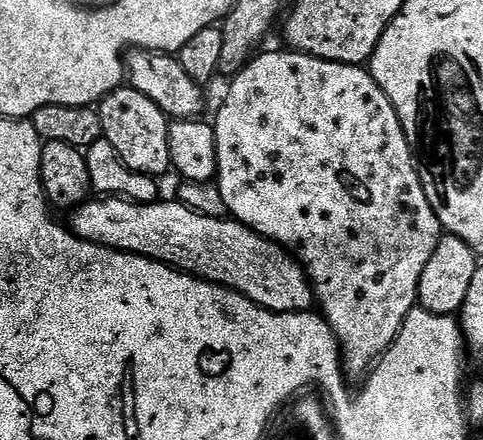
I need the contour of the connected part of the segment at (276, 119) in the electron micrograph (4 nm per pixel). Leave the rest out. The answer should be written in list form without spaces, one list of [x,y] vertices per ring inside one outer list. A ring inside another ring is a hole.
[[[259,53],[247,62],[240,73],[229,79],[230,87],[226,90],[226,99],[218,110],[218,119],[213,119],[212,122],[218,157],[216,185],[229,217],[236,222],[242,222],[263,238],[278,243],[297,259],[314,288],[317,305],[322,305],[321,317],[325,318],[331,333],[338,340],[345,373],[365,375],[395,342],[408,312],[415,309],[420,275],[428,265],[428,260],[432,260],[432,252],[436,252],[436,244],[440,244],[444,231],[436,212],[432,212],[432,204],[428,204],[428,196],[422,187],[404,128],[388,96],[384,96],[369,69],[349,66],[347,62],[329,62],[323,58],[314,58],[310,54],[285,53]]]

